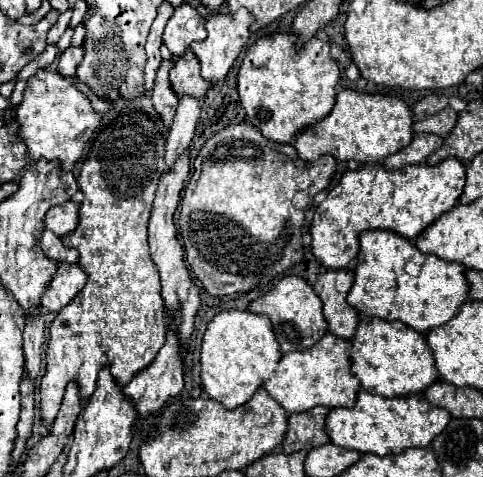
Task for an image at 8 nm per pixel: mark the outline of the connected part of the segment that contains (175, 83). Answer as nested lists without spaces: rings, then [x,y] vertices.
[[[190,49],[188,53],[176,59],[170,71],[170,83],[178,95],[192,95],[192,97],[204,97],[212,87],[210,81],[204,81],[204,77],[200,77],[200,63]]]

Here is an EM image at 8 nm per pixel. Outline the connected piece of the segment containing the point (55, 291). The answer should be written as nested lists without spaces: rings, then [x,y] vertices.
[[[58,263],[58,271],[54,277],[54,283],[48,287],[48,293],[44,295],[44,309],[50,313],[58,313],[62,307],[66,307],[86,285],[86,273],[80,265],[72,263]]]

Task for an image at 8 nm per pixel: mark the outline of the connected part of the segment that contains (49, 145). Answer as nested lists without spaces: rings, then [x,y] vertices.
[[[38,69],[38,73],[28,79],[24,99],[14,115],[14,121],[18,123],[16,137],[26,143],[28,157],[32,161],[60,161],[66,171],[72,171],[76,161],[82,159],[88,143],[100,129],[100,115],[92,109],[88,97],[72,85],[70,77],[62,77],[48,69]]]

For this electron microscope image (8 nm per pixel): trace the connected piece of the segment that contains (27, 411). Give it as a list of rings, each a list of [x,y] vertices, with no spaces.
[[[26,375],[22,379],[22,385],[20,385],[20,393],[22,393],[22,417],[18,421],[18,437],[16,437],[16,447],[12,453],[14,461],[18,461],[20,455],[24,453],[26,441],[32,435],[32,423],[34,423],[34,387],[26,379]]]

